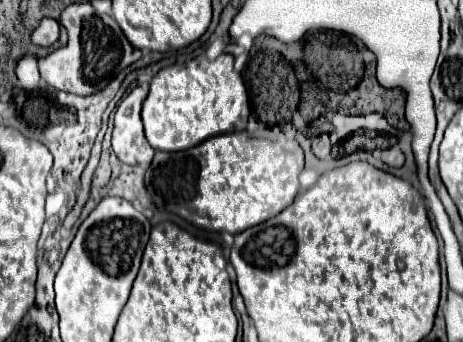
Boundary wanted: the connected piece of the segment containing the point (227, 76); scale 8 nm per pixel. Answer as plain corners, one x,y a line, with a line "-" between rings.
221,53
209,61
199,55
199,63
183,63
161,69
143,103
143,125
149,145
157,151
183,151
203,143
207,137
243,131
249,119
249,95
241,75
233,69
233,55

